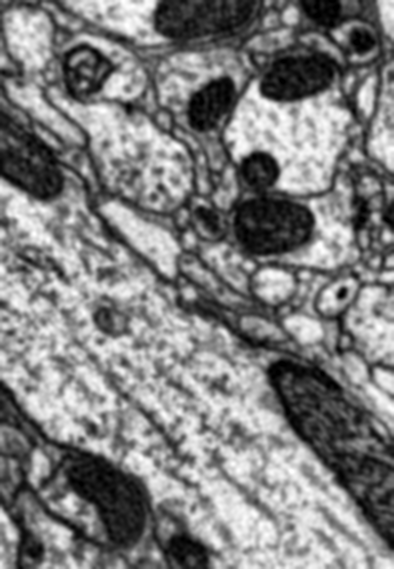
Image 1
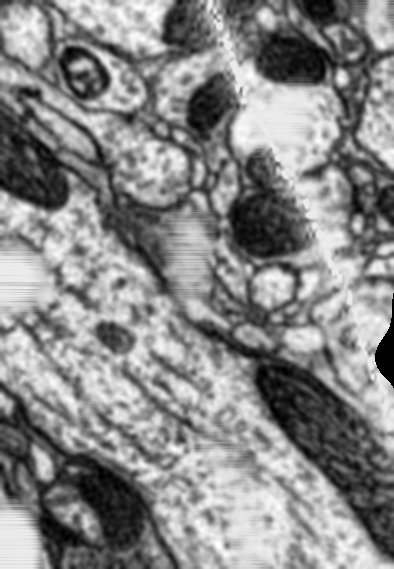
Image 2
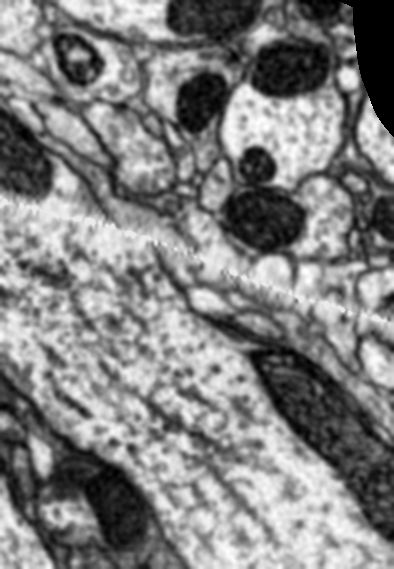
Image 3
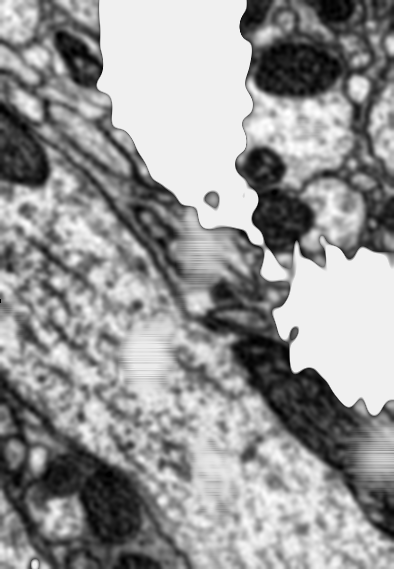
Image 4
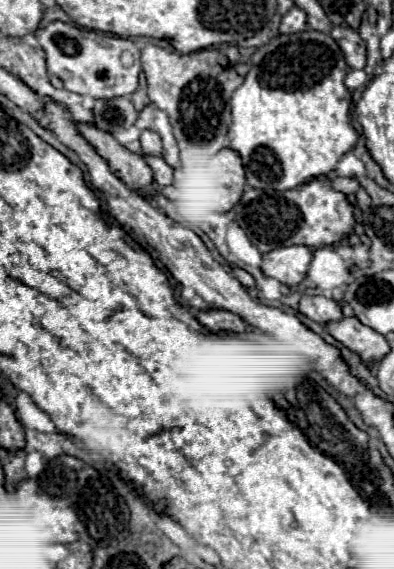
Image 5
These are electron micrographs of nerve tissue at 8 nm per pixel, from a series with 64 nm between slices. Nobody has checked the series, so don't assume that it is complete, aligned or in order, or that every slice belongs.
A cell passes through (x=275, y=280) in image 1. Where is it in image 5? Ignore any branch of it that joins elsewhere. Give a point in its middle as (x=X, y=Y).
(x=290, y=265)

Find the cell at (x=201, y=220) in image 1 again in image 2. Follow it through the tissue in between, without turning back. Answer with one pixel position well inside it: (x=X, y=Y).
(x=200, y=199)

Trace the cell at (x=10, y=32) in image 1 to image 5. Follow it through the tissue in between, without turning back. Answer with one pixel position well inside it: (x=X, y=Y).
(x=13, y=6)

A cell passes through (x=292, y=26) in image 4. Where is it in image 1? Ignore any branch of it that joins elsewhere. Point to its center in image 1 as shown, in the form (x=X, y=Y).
(x=272, y=19)

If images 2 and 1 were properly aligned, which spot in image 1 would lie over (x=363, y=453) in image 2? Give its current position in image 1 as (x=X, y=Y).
(x=358, y=437)

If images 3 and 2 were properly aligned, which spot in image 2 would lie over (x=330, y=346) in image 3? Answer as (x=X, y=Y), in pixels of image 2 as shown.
(x=323, y=355)

